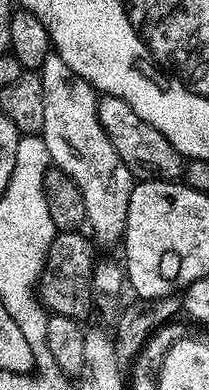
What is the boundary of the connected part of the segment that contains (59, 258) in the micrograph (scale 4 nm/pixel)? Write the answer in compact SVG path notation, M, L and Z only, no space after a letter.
M82 230L60 231L56 234L43 259L43 272L39 274L37 284L37 299L50 314L80 321L86 320L87 310L91 307L91 270L97 262L95 251L91 248L92 240L83 234Z

